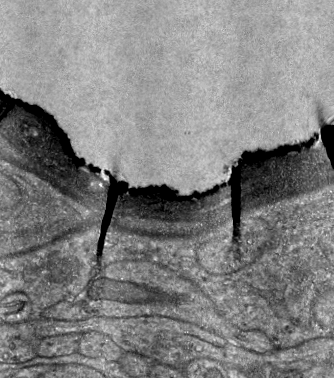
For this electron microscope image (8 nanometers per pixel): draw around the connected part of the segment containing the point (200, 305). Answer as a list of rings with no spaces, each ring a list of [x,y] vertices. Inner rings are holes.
[[[138,261],[129,262],[123,269],[104,278],[91,281],[76,296],[62,300],[40,313],[40,318],[77,321],[93,317],[129,318],[138,316],[163,316],[195,324],[224,338],[236,347],[257,354],[267,354],[275,347],[261,331],[244,331],[227,320],[211,299],[191,281],[162,266]]]

